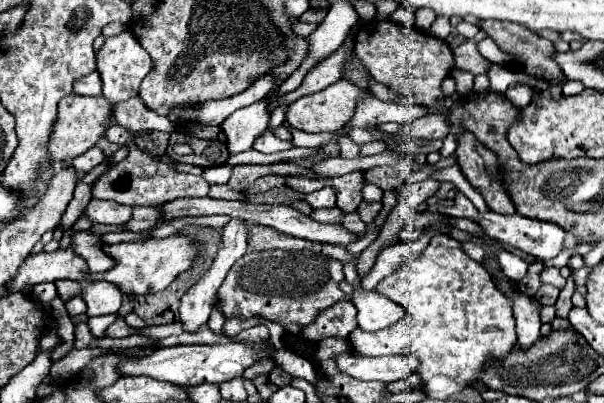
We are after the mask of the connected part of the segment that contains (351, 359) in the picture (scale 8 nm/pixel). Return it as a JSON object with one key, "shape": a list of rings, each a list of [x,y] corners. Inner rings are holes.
{"shape":[[[358,352],[336,356],[336,362],[344,374],[350,374],[358,380],[380,380],[380,382],[402,380],[410,372],[416,372],[416,368],[420,364],[420,360],[410,354],[370,358],[370,356],[362,356]]]}

